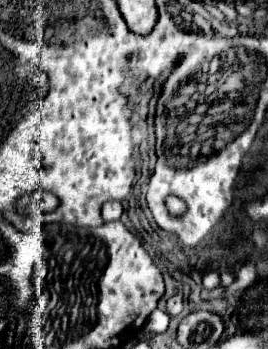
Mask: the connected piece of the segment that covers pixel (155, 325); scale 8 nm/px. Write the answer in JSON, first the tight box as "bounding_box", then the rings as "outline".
{"bounding_box":[144,309,170,333],"outline":[[[154,309],[152,315],[148,317],[144,329],[148,333],[164,333],[168,329],[168,321],[170,321],[170,317],[162,309]]]}

